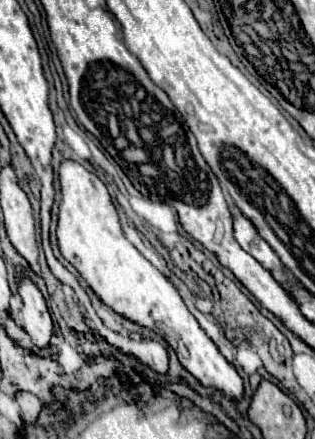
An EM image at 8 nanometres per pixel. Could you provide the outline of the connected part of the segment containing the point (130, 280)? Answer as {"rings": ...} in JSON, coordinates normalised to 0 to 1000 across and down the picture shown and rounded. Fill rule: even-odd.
{"rings":[[[206,362],[187,380],[194,462],[181,503],[181,549],[194,581],[251,617],[251,626],[289,649],[302,672],[365,704],[378,718],[429,731],[454,745],[498,754],[562,804],[575,831],[651,882],[689,882],[727,909],[771,900],[771,863],[746,836],[702,809],[683,781],[632,745],[625,727],[600,713],[568,663],[530,640],[530,631],[479,604],[390,535],[371,476],[346,449],[333,417],[251,376]]]}

